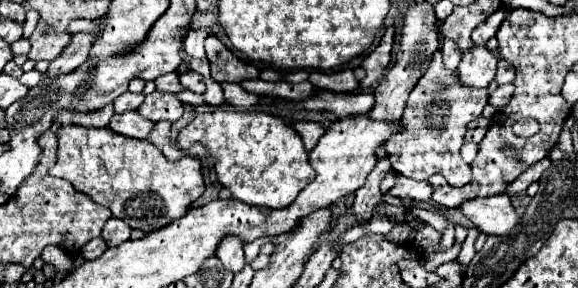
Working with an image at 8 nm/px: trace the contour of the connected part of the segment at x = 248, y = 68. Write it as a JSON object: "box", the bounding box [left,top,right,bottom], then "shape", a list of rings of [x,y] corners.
{"box":[205,35,260,85],"shape":[[[208,35],[205,41],[206,57],[212,65],[212,79],[218,83],[236,83],[240,85],[244,79],[260,77],[260,69],[254,65],[244,65],[238,57],[234,57],[216,37]]]}

